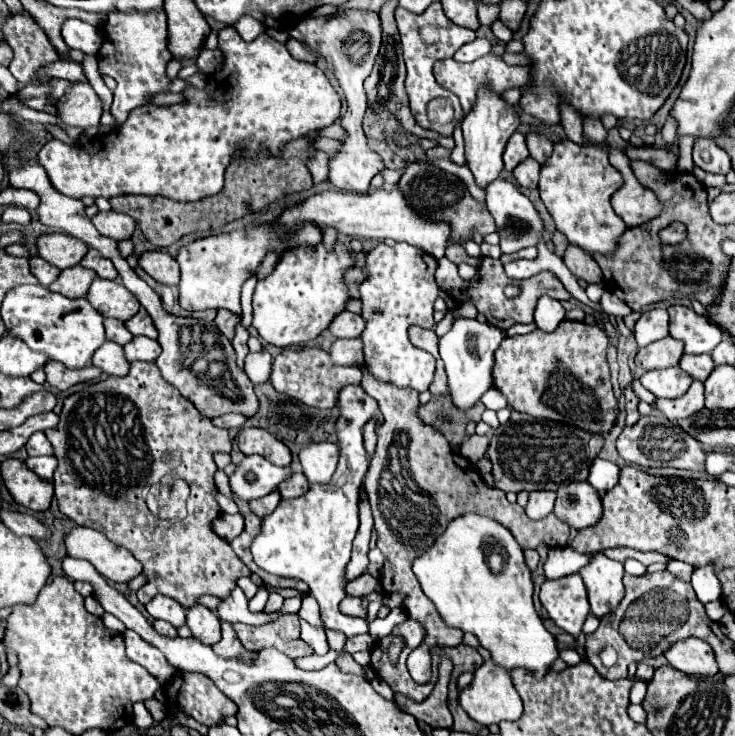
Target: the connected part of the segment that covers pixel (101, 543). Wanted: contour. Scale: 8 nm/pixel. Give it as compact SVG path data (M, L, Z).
M74 526L66 534L64 544L70 556L90 560L106 580L130 582L142 572L142 564L130 550L110 542L102 532L94 528Z

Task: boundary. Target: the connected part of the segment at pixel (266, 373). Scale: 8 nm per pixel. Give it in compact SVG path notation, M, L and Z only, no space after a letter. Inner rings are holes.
M266 350L256 354L250 352L244 362L244 372L254 384L262 384L262 382L268 382L270 378L270 366L272 366L272 356Z

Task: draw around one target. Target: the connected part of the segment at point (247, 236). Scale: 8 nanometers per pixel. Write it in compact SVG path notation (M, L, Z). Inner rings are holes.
M398 188L394 190L372 190L370 194L350 194L350 192L322 192L306 198L300 204L294 204L268 224L248 226L242 230L234 230L228 234L212 234L206 238L198 238L178 250L180 264L180 306L184 310L208 310L208 308L226 308L230 312L240 314L240 290L242 284L254 274L268 252L276 252L282 256L290 244L288 238L300 230L306 222L312 222L320 232L326 228L334 228L340 234L350 238L376 238L386 240L392 238L396 242L408 242L434 258L442 258L446 250L446 240L450 236L448 224L438 224L430 220L422 220L414 216L412 208L406 206L404 196Z

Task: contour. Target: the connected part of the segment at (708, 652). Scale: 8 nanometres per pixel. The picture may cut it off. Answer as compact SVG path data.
M690 638L674 644L670 650L666 650L664 656L676 670L684 674L714 676L718 672L718 664L710 644L698 638Z

